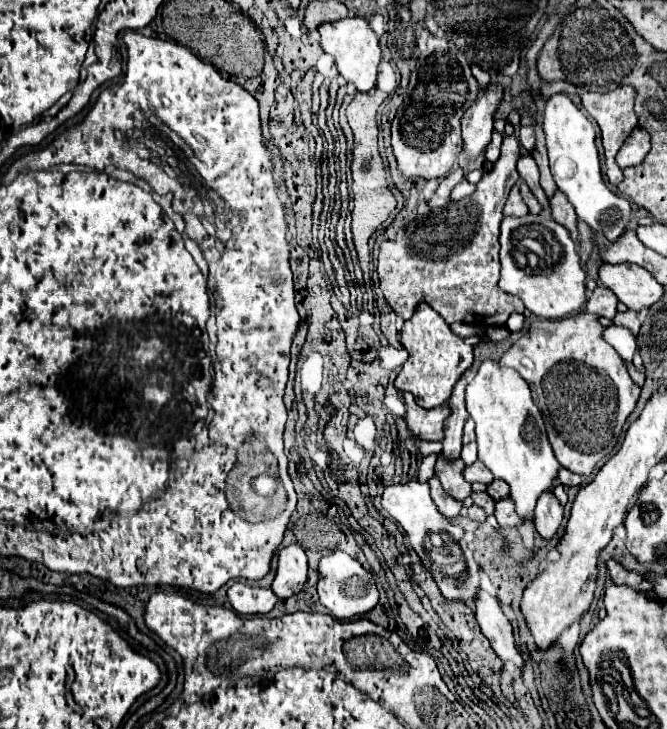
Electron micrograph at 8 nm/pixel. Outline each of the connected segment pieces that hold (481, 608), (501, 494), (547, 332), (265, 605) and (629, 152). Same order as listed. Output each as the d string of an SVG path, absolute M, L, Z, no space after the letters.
M480 590L476 600L476 620L484 632L484 636L490 640L494 652L506 662L512 662L518 668L524 668L524 658L522 652L516 648L514 642L514 632L510 620L504 616L498 600L490 596L488 592Z
M494 480L490 486L488 486L488 492L492 494L494 500L502 500L502 498L510 498L510 486L502 480Z
M580 312L560 320L534 320L528 332L522 338L518 338L500 360L502 366L518 370L520 376L530 384L534 402L544 414L548 438L556 460L564 468L580 476L590 476L596 466L610 458L620 438L622 426L632 414L640 396L640 386L630 378L620 354L608 342L604 342L604 326L598 322L598 318L598 314Z
M236 582L228 590L228 600L238 614L268 614L278 602L278 596L270 588Z
M636 128L630 134L630 138L624 142L624 146L620 148L616 162L620 168L638 166L646 158L648 150L650 150L650 136L642 128Z

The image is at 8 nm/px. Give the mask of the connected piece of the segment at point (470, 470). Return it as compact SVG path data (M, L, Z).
M478 460L478 462L474 462L472 466L466 466L466 470L464 470L464 478L468 480L468 482L482 482L482 484L490 484L492 480L494 480L494 474Z

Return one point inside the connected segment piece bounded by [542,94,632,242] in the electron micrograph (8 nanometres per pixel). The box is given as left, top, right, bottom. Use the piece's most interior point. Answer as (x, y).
(570, 138)

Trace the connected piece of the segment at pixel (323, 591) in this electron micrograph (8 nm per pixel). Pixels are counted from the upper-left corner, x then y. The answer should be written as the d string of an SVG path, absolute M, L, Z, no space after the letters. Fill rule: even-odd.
M336 550L332 554L326 554L320 560L318 570L322 574L322 578L318 582L318 596L320 596L320 602L330 610L330 614L334 618L350 620L354 616L368 614L372 608L376 608L380 594L378 594L376 582L374 582L374 574L370 570L366 570L354 556L342 552L342 550Z

